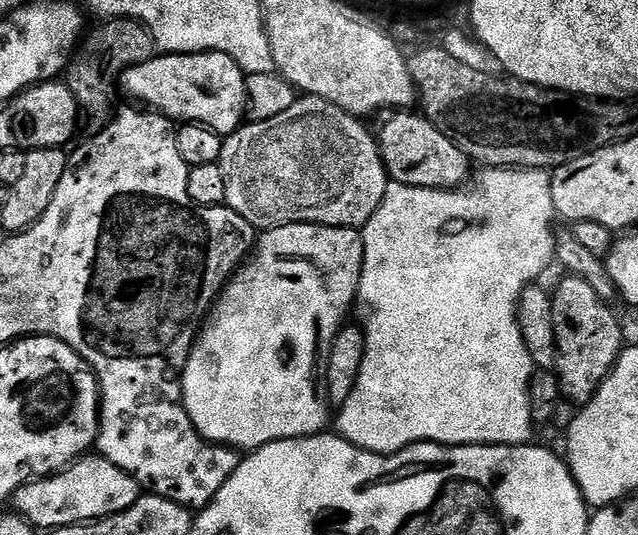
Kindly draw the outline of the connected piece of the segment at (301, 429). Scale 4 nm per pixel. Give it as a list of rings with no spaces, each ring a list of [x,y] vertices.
[[[286,225],[268,229],[258,238],[253,256],[232,276],[223,287],[211,312],[202,322],[199,336],[187,360],[183,372],[183,406],[199,434],[207,441],[225,445],[236,451],[254,451],[274,441],[284,441],[294,437],[313,437],[328,428],[327,420],[332,420],[333,409],[327,395],[327,368],[331,344],[348,320],[347,312],[352,312],[359,295],[359,280],[363,270],[363,239],[356,230],[334,229],[328,225]]]

